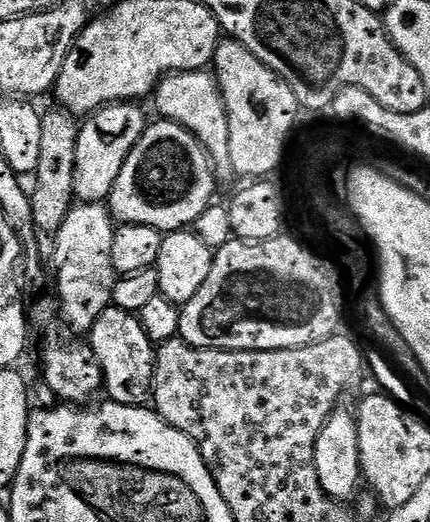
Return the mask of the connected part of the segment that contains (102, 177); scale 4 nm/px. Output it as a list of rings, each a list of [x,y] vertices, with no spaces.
[[[138,102],[106,104],[98,111],[89,113],[81,121],[76,142],[74,175],[74,194],[79,201],[96,204],[109,197],[116,178],[120,178],[120,170],[124,170],[128,154],[132,154],[136,142],[146,133],[148,119],[146,120],[145,114],[142,113],[142,106]]]

